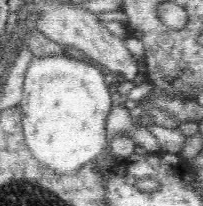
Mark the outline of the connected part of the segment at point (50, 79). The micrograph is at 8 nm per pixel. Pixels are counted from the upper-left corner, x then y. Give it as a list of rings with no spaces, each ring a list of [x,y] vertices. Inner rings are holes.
[[[61,54],[34,56],[25,74],[23,97],[18,106],[22,111],[25,143],[33,158],[53,173],[68,176],[109,149],[107,119],[113,108],[109,82],[107,73],[87,60],[80,61]]]

